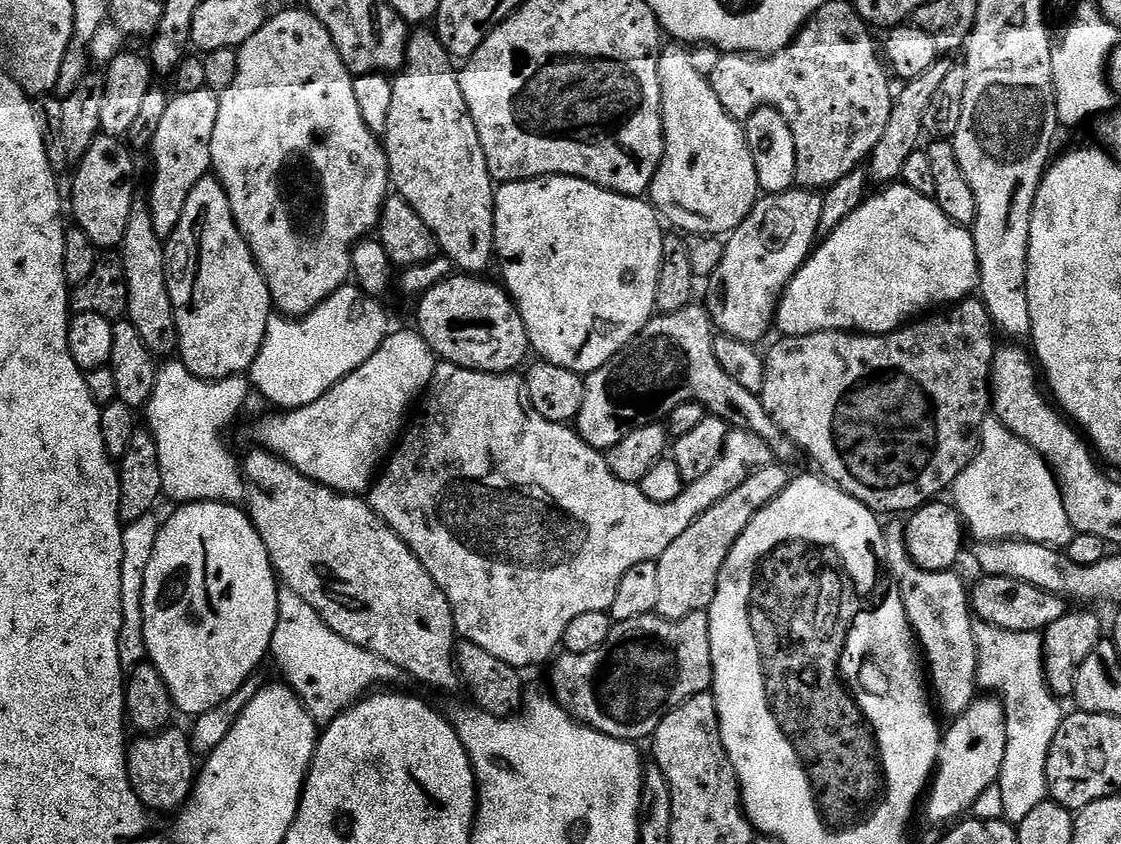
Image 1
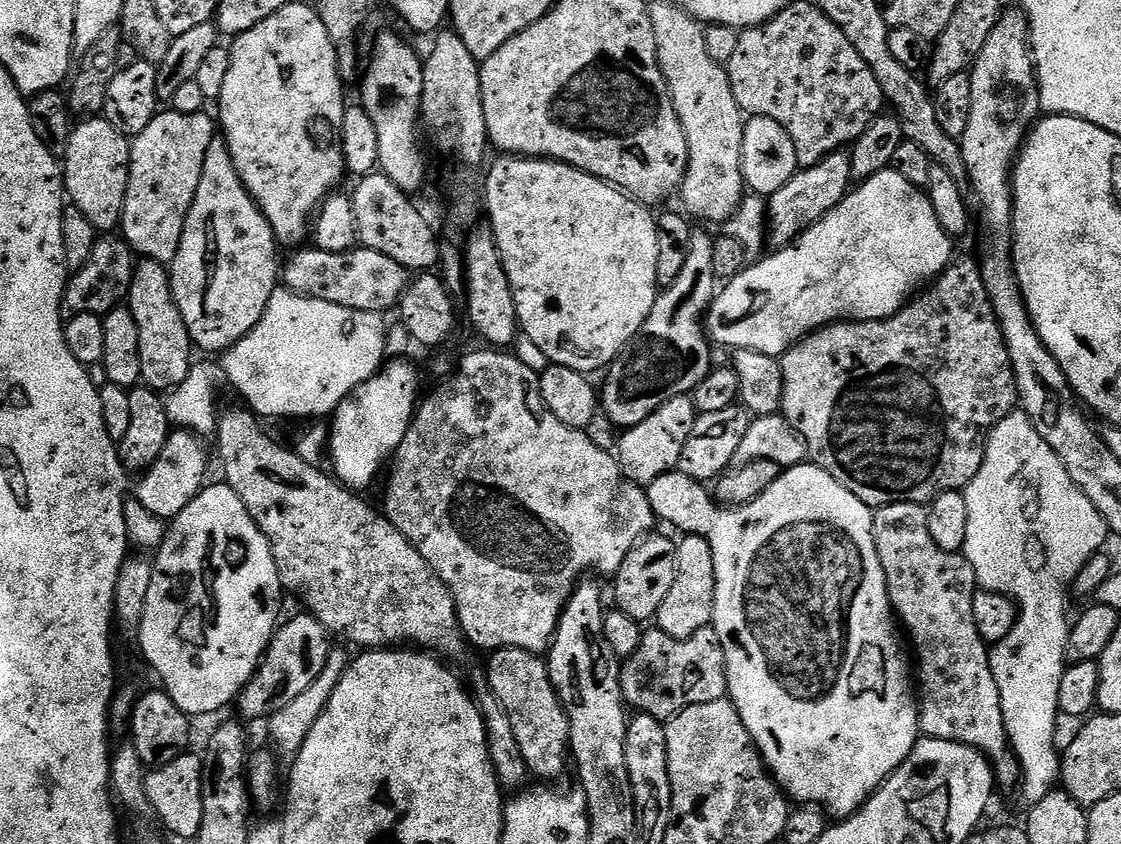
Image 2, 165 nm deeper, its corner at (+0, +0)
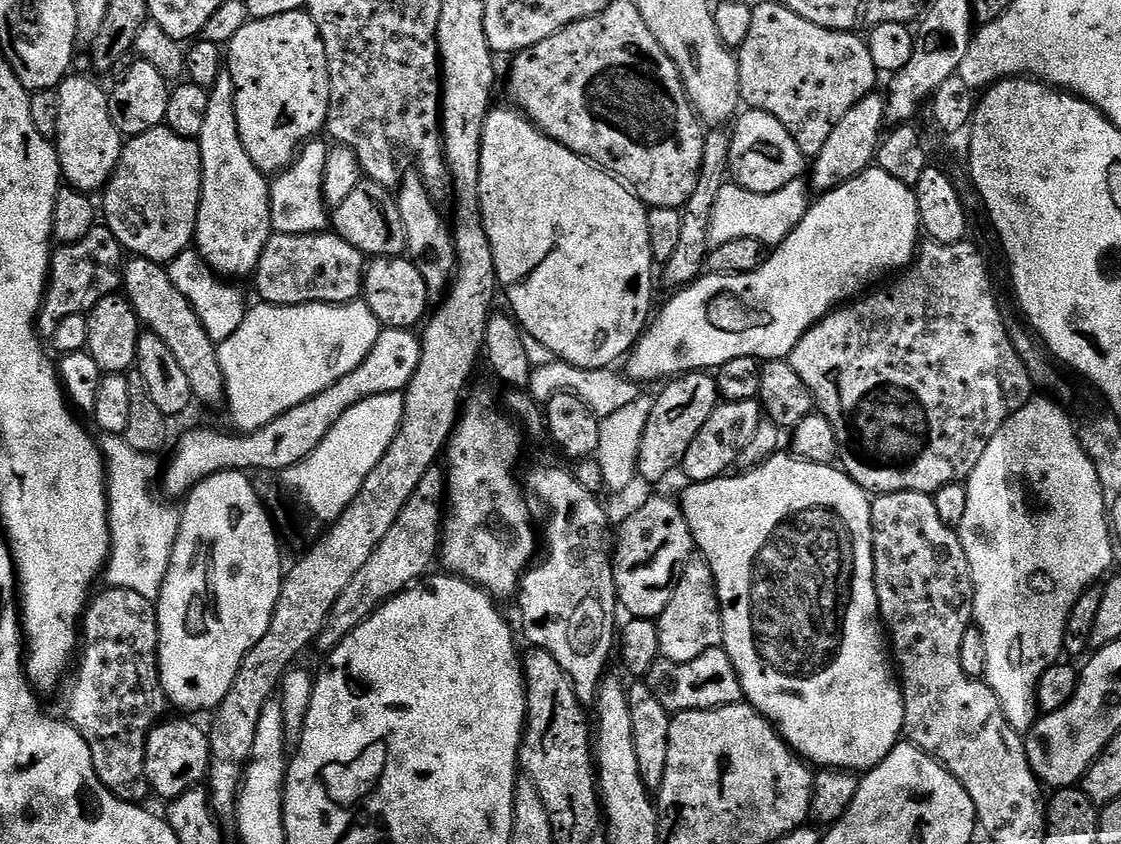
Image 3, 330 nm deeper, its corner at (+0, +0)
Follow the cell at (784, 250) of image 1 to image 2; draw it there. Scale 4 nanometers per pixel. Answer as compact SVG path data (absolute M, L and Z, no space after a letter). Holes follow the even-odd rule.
M844 150L830 154L825 160L814 166L797 170L790 178L790 182L786 182L786 186L782 186L782 190L767 197L767 243L776 250L796 243L807 228L816 224L830 210L834 210L834 206L838 206L844 201L844 197L848 195L853 184L852 157Z

